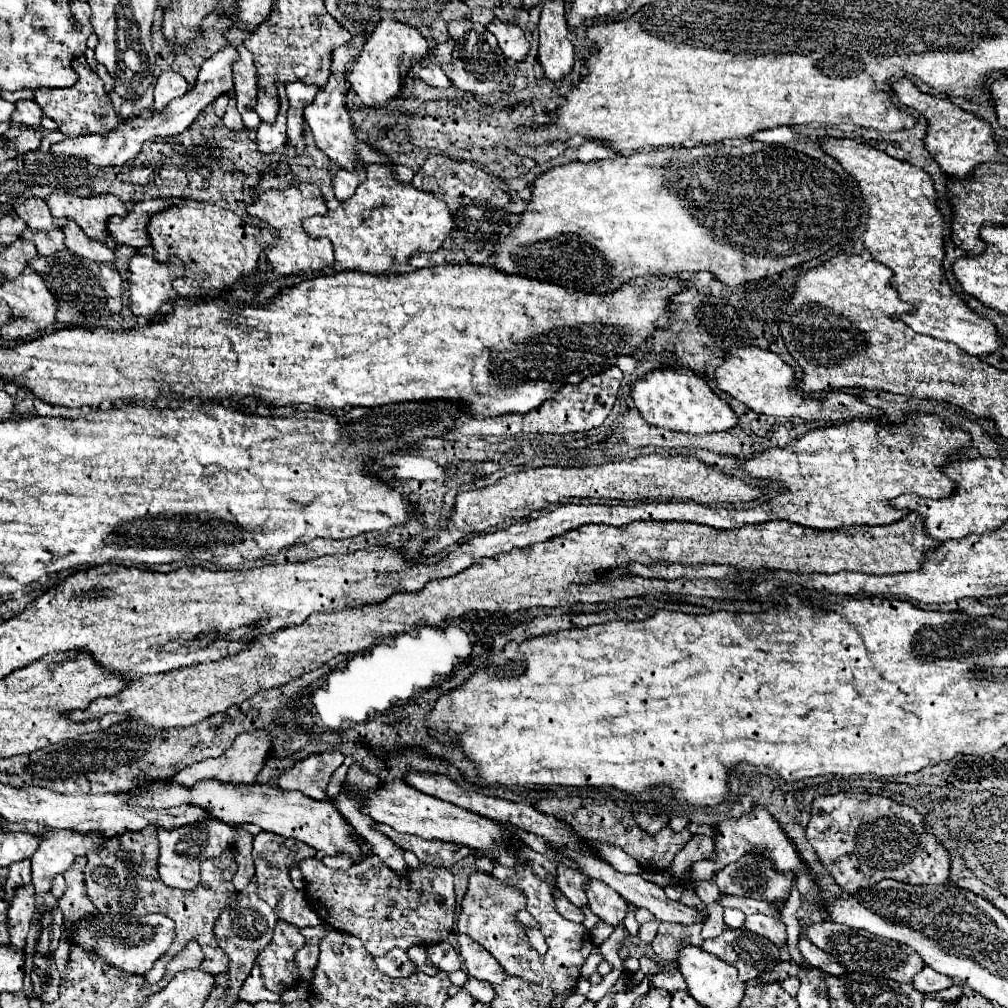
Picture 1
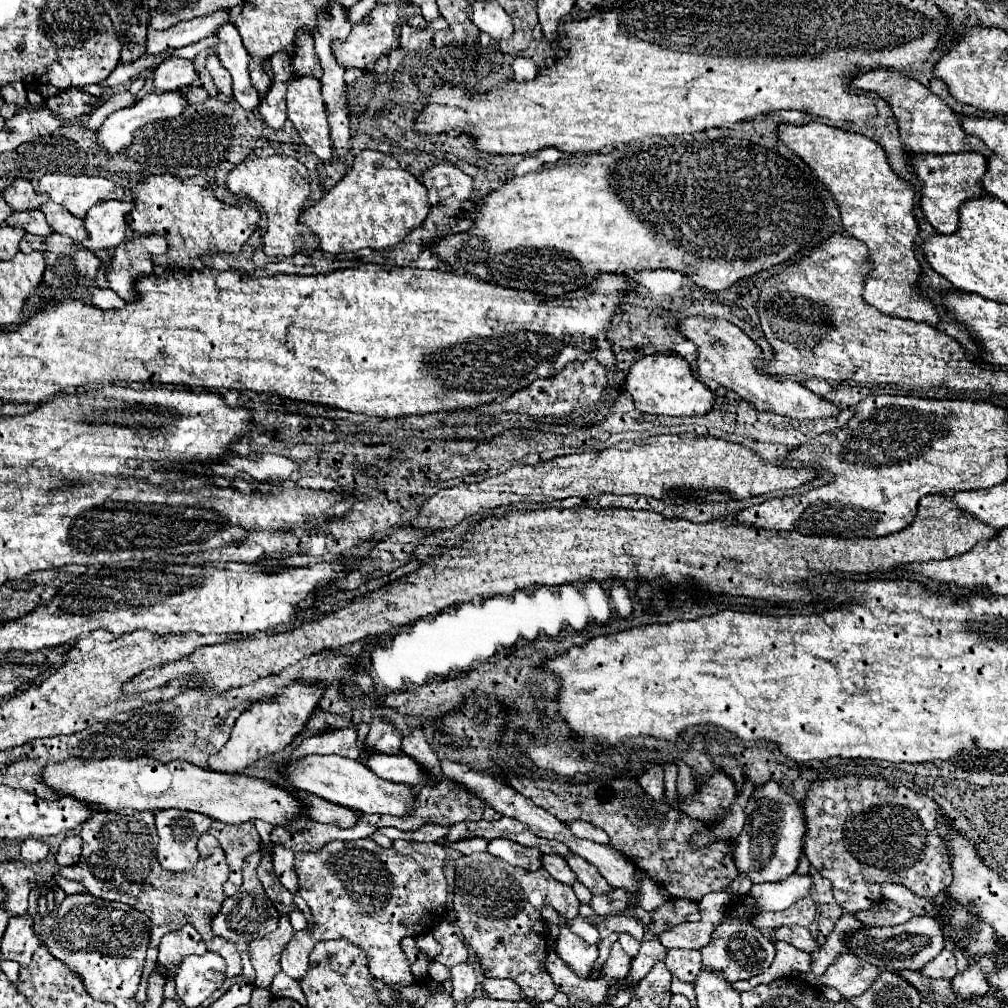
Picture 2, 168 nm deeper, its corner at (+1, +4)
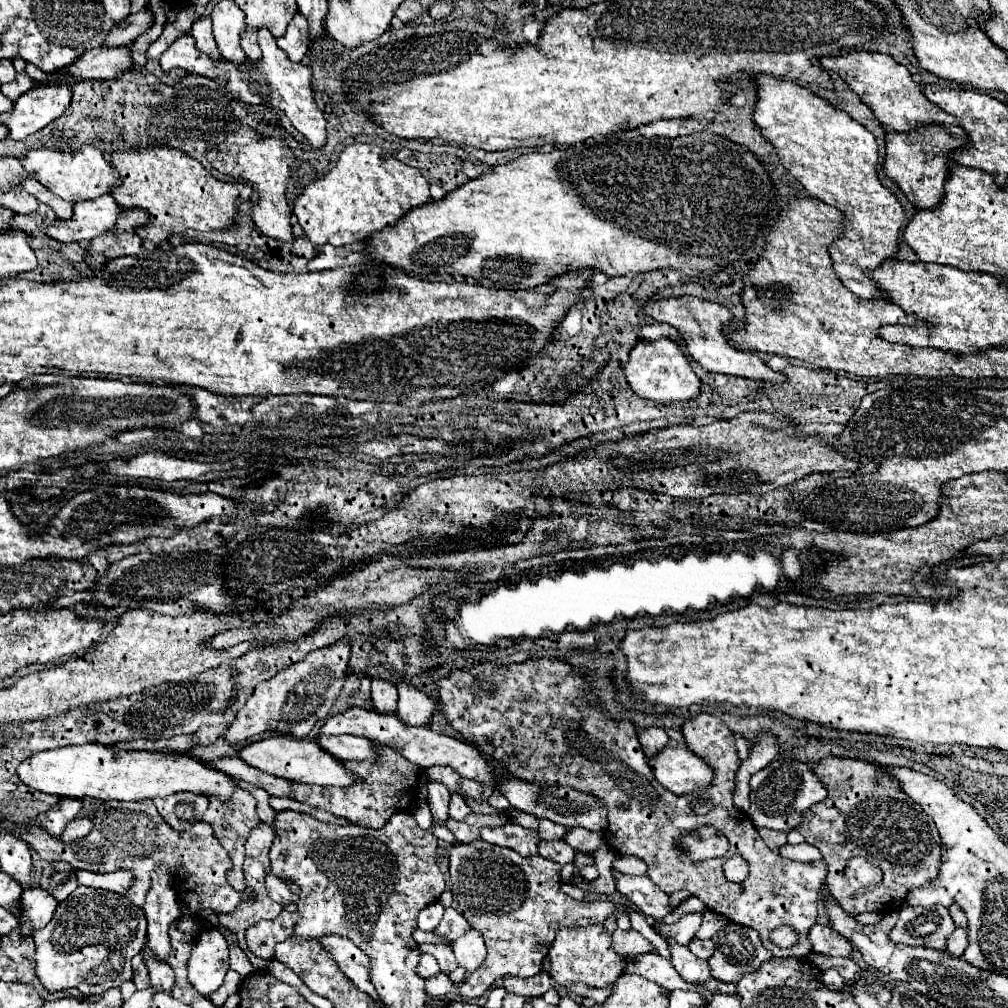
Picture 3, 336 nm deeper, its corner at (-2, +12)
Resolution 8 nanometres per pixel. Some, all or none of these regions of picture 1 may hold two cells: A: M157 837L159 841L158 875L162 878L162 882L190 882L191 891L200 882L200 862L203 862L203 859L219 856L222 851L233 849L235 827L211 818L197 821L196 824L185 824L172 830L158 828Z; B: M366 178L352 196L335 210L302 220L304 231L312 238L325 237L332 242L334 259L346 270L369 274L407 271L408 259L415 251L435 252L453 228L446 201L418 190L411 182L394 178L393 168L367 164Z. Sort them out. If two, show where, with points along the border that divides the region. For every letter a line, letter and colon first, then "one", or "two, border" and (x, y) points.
A: one
B: one

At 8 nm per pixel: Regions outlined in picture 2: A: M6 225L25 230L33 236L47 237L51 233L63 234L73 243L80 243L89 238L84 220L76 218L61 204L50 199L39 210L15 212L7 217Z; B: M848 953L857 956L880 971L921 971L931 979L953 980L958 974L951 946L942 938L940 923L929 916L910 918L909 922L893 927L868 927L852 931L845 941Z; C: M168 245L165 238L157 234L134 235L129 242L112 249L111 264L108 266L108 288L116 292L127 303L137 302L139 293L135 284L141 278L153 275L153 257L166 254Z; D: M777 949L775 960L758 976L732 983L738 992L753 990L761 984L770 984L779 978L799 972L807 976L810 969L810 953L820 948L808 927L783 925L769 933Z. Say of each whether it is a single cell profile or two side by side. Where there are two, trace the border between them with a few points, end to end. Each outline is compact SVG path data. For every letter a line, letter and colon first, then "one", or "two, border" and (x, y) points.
A: two, border (40, 208), (40, 211), (45, 216), (47, 225), (53, 231)
B: two, border (946, 946), (927, 961), (920, 970)
C: one
D: two, border (775, 942), (777, 940), (785, 941), (809, 953)

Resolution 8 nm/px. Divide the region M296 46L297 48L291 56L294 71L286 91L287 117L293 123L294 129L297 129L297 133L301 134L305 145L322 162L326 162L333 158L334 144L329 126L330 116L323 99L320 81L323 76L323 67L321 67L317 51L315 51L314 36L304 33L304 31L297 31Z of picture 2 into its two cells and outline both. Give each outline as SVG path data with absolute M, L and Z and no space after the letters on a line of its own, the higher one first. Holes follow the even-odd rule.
M297 31L296 50L292 57L294 71L292 77L312 77L320 80L323 76L323 67L314 47L314 36L304 31Z
M291 77L286 91L286 105L288 120L293 123L297 133L301 134L305 145L322 162L331 160L333 158L334 144L329 126L330 116L323 99L321 81L312 77Z

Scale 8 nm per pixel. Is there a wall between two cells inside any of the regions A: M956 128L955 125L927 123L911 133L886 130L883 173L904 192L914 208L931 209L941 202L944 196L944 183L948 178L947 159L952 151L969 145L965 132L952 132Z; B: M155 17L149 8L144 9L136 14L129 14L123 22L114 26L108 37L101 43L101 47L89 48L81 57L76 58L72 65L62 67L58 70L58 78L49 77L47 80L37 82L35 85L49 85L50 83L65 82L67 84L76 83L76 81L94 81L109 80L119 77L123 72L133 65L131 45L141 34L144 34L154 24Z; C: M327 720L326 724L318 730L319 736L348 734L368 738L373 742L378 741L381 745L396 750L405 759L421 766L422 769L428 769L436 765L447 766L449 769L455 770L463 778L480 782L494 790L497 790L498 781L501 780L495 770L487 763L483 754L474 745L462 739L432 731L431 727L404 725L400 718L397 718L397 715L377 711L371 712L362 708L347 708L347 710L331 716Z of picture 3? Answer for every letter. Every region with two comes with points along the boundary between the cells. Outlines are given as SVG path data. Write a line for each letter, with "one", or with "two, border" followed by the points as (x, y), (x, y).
A: one
B: two, border (130, 45), (115, 46), (101, 47)
C: one

